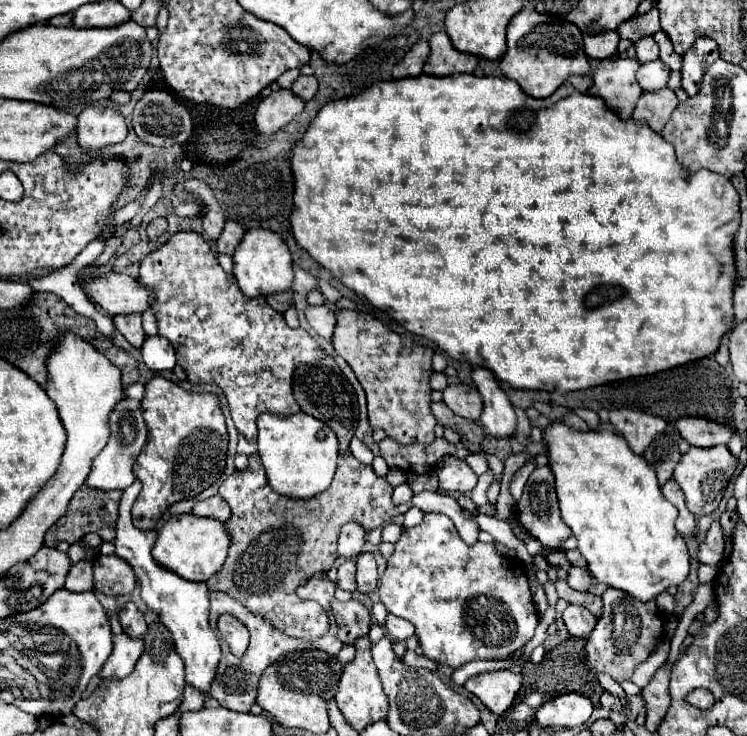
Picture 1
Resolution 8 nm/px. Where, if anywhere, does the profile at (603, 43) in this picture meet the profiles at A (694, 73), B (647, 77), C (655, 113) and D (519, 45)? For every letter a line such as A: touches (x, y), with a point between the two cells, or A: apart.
A: apart
B: apart
C: apart
D: touches (584, 48)

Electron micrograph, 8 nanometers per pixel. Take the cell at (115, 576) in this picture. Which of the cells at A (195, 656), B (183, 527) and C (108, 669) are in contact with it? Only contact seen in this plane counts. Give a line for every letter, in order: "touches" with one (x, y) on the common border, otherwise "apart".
A: touches (130, 565)
B: apart
C: apart

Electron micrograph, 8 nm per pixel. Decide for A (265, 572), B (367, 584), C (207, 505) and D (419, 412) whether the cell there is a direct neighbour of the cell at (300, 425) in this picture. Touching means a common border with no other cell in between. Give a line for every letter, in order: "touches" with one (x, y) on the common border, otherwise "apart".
A: touches (295, 497)
B: apart
C: apart
D: apart

